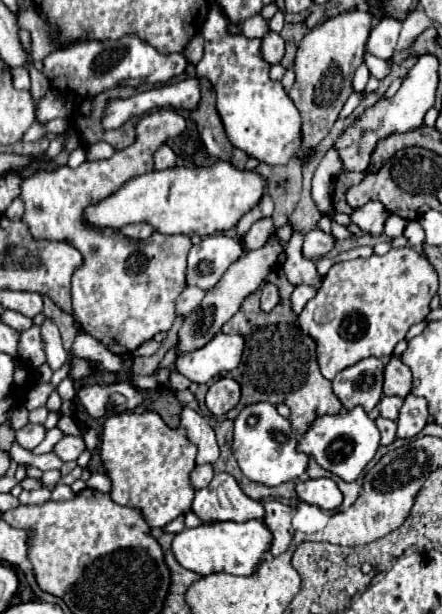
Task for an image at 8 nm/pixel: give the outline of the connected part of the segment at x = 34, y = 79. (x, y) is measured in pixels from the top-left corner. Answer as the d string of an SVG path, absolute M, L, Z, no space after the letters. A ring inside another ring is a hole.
M31 67L31 95L35 97L35 101L39 101L39 97L43 97L43 89L47 89L49 81L43 73L39 73L35 67Z

